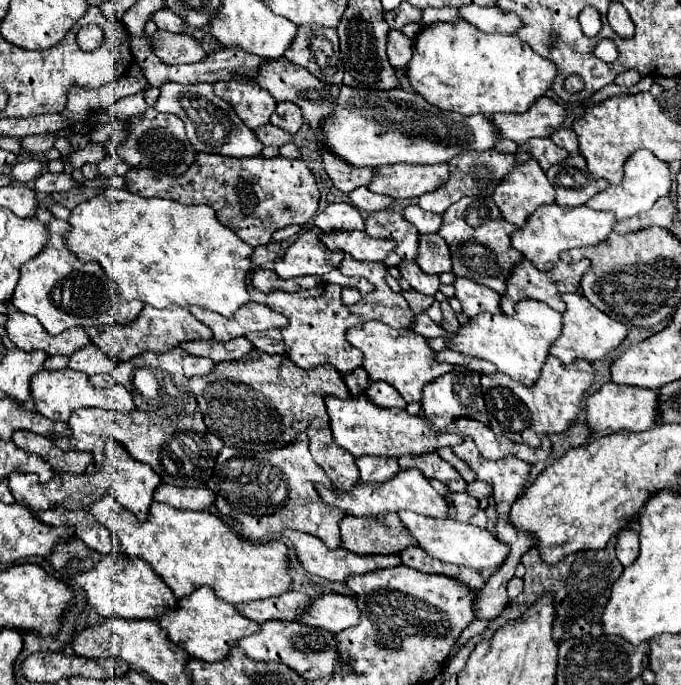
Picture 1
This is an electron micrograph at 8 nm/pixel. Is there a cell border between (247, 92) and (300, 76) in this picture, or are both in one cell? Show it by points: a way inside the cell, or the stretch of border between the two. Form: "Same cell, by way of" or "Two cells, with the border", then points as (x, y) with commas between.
Two cells, with the border (250, 81), (256, 82), (258, 85), (260, 85), (260, 87), (267, 89), (277, 102)

